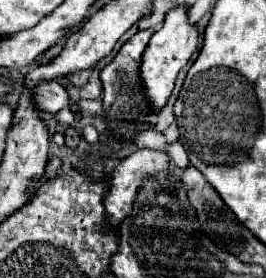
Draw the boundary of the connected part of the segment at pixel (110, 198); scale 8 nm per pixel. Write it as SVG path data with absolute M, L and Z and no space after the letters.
M137 149L133 155L125 157L111 173L111 193L107 195L105 209L111 225L119 225L131 211L143 183L167 171L171 165L167 151L157 149Z

